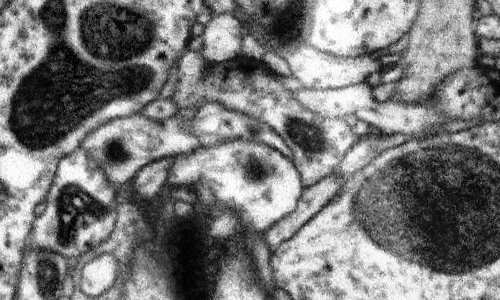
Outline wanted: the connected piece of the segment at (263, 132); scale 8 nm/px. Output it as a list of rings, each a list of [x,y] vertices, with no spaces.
[[[219,101],[207,102],[203,107],[200,107],[191,121],[191,132],[196,136],[196,139],[201,143],[202,148],[213,148],[225,142],[233,142],[239,139],[258,142],[268,147],[277,149],[293,161],[293,153],[291,149],[284,143],[284,140],[278,135],[268,124],[263,121],[245,116],[239,111],[228,109]]]

